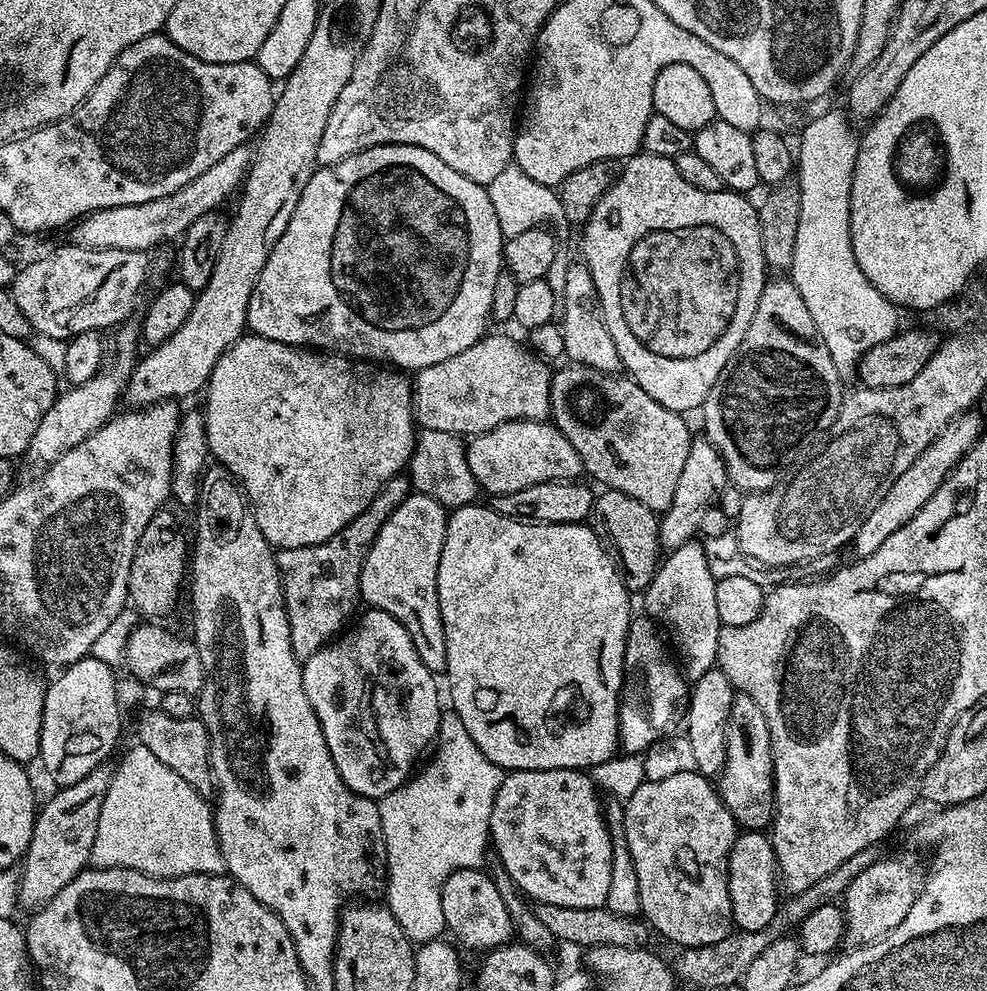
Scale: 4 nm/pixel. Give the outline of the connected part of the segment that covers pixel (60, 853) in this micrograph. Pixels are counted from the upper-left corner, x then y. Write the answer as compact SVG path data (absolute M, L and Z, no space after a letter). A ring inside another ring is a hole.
M111 763L99 764L86 778L73 784L63 785L48 801L39 805L30 846L24 852L20 873L18 898L20 908L35 910L40 908L66 882L70 882L85 868L89 867L94 850L94 834L98 834L98 818L102 814L102 802L106 802L106 790L114 768Z

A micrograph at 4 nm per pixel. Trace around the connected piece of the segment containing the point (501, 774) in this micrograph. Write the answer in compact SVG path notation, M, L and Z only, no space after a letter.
M455 710L441 715L435 748L432 761L420 773L417 771L378 801L388 855L386 906L416 946L439 939L445 931L442 886L446 878L463 868L485 867L484 851L490 848L490 814L506 775L505 769L478 750Z

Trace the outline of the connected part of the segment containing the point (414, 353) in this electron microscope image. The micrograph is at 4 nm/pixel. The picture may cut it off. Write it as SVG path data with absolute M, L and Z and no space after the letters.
M383 144L382 146L374 146L362 150L358 154L354 154L350 158L342 158L342 162L334 162L333 164L325 164L317 167L316 172L310 178L310 182L306 182L306 190L302 190L302 198L298 198L298 207L294 209L294 218L290 218L290 226L286 226L286 234L282 234L282 238L278 238L278 246L272 252L272 260L275 261L276 268L280 272L288 272L292 268L292 263L296 263L298 267L305 268L306 271L312 272L316 268L316 263L323 258L328 252L328 247L332 244L332 239L336 236L336 227L340 224L340 219L344 216L344 211L347 210L348 204L356 204L356 264L332 264L328 268L328 288L264 288L265 286L257 287L254 294L250 294L249 313L256 314L261 312L262 315L251 321L250 328L255 335L265 336L274 342L282 342L283 344L294 344L303 346L309 350L327 350L329 353L337 354L336 352L345 352L348 356L361 356L364 360L385 360L385 365L395 366L400 370L419 370L426 366L434 366L446 362L446 358L454 358L454 354L462 354L462 350L466 350L470 346L474 346L480 340L483 340L486 333L489 331L488 324L492 320L492 303L494 302L494 288L500 277L502 265L504 262L504 242L505 234L500 229L498 222L498 214L494 210L494 202L490 202L488 197L487 187L478 182L474 182L470 178L466 178L466 174L458 174L458 170L450 170L450 166L446 166L446 162L442 162L442 158L438 158L438 154L430 154L430 150L422 150L413 144Z

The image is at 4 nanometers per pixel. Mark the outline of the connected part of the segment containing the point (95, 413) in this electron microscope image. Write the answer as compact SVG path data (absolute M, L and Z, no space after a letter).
M119 332L115 333L116 353L113 356L111 353L110 359L96 371L94 378L90 378L90 382L69 387L69 392L61 391L50 410L46 410L42 422L38 422L38 430L34 430L34 438L30 438L30 446L26 453L26 460L30 463L40 464L39 466L54 463L58 458L62 458L62 454L74 450L78 442L90 438L90 434L97 432L107 420L117 415L116 403L125 395L128 380L132 377L132 369L138 359L137 333L135 336L132 332Z

